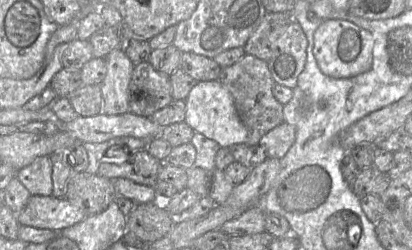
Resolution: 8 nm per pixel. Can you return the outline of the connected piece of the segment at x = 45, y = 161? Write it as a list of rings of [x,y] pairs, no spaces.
[[[49,156],[36,158],[31,164],[17,171],[16,177],[31,196],[52,195],[52,162]]]

